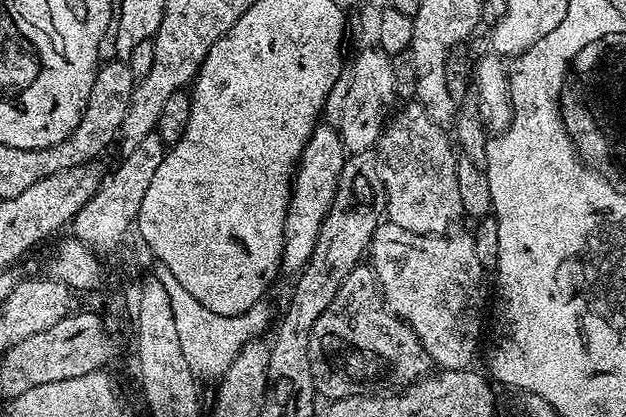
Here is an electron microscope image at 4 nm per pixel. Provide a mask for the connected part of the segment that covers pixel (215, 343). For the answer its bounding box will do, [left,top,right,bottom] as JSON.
[152,264,270,379]

